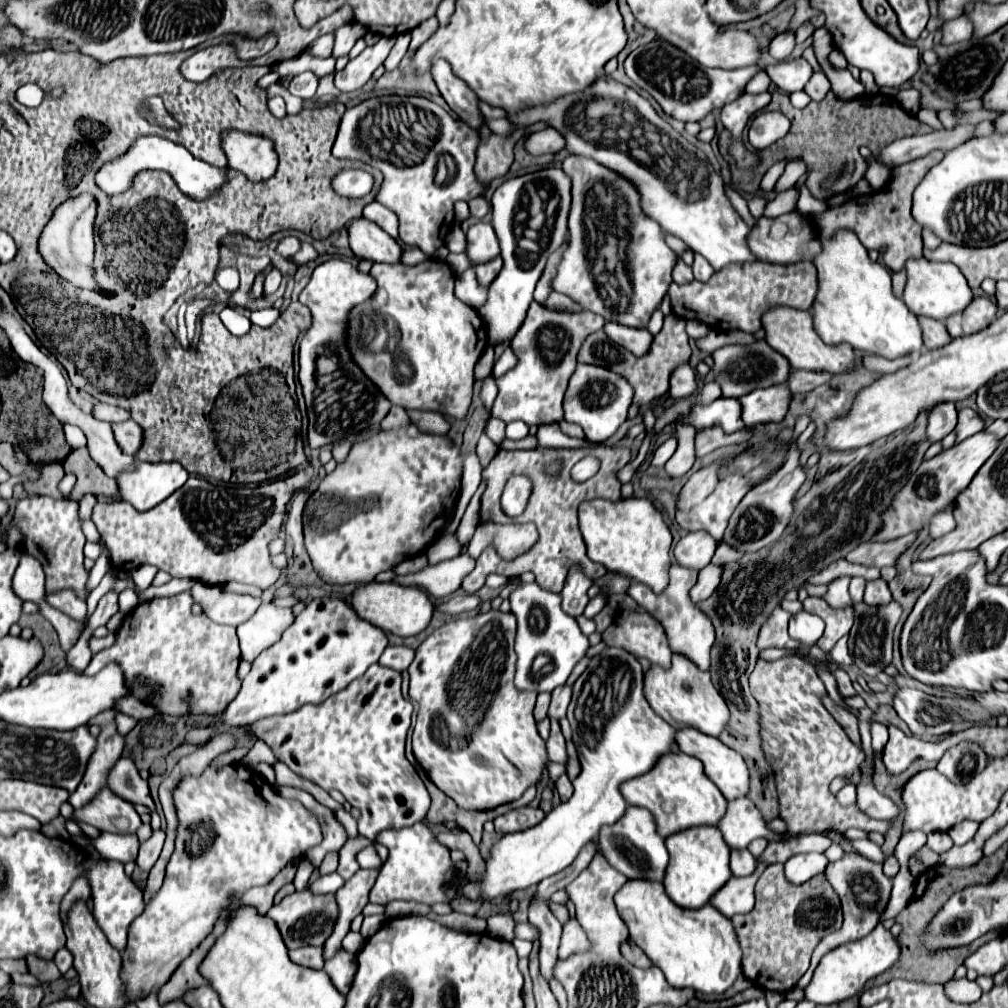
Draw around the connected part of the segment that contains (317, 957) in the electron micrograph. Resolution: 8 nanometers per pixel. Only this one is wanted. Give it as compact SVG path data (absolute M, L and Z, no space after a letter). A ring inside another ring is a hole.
M301 947L295 951L289 951L289 957L293 963L311 967L311 969L323 969L323 947Z

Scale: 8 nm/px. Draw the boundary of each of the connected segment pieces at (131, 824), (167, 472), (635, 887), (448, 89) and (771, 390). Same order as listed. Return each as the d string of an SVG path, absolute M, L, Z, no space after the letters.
M111 789L97 793L93 803L87 803L81 809L75 809L71 815L75 823L87 823L97 827L99 831L109 833L135 833L141 825L141 819L133 807L133 803L117 797Z
M141 463L133 471L117 475L121 499L129 501L137 511L149 511L175 493L187 481L189 473L179 463Z
M629 879L617 891L615 905L635 945L663 971L669 985L693 987L711 995L727 991L741 975L741 947L735 939L733 925L713 905L705 905L701 911L685 911L665 895L663 883L643 879Z
M435 57L431 61L431 75L441 91L443 99L449 103L449 107L465 121L469 127L479 129L481 127L481 111L479 111L479 99L477 95L467 87L465 81L453 75L449 63L445 59Z
M785 383L767 387L767 389L757 389L741 397L741 405L743 405L741 417L747 427L753 427L757 423L781 421L787 415L791 397L793 395L789 387L785 387Z

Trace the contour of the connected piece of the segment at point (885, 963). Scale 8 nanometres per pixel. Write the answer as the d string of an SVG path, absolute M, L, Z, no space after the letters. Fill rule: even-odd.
M877 925L865 939L843 943L841 947L835 947L831 953L821 957L811 983L803 989L805 999L815 1001L817 1005L829 1005L829 1003L839 1003L843 999L849 999L863 989L867 979L893 967L897 959L899 959L899 947L895 937L887 929L883 929L883 925Z

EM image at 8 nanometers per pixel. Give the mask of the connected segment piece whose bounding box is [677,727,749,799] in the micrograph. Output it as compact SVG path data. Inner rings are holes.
M683 727L677 731L677 745L683 753L697 757L703 767L705 767L705 775L719 787L719 791L725 795L725 799L737 799L737 797L745 797L749 791L749 771L745 767L743 757L729 749L727 745L723 745L717 737L705 735L693 727Z

